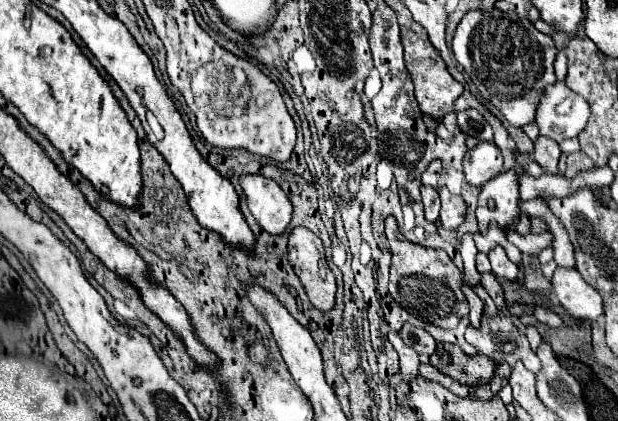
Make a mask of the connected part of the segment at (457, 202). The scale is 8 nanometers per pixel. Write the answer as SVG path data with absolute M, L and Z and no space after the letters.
M447 187L439 191L441 195L441 215L439 221L445 229L457 229L465 219L465 201L459 195L449 193Z

